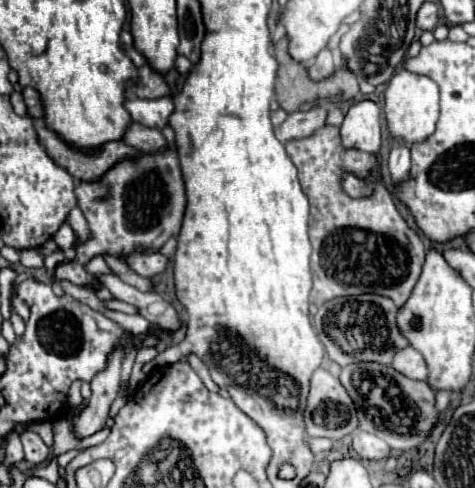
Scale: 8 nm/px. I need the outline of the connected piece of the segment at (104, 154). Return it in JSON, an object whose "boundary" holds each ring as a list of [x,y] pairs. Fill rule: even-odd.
{"boundary":[[[41,118],[35,120],[33,124],[35,124],[37,138],[39,138],[41,146],[45,148],[45,152],[51,156],[51,160],[57,166],[61,166],[63,170],[67,170],[73,176],[75,184],[97,182],[115,164],[141,156],[141,152],[137,148],[131,148],[125,142],[107,142],[99,152],[85,154],[85,152],[73,150],[71,146],[63,144],[57,138],[57,134],[45,126],[45,122]]]}

